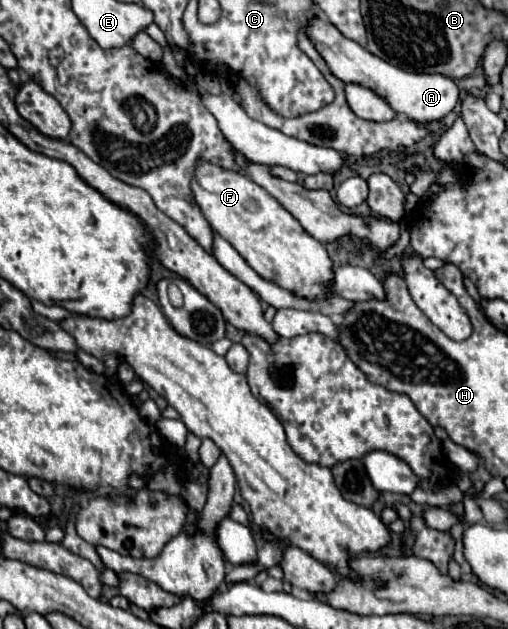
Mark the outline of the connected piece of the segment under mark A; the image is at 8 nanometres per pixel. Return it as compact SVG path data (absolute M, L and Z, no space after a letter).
M315 17L311 25L305 29L305 33L313 39L317 51L327 61L329 69L335 77L339 77L343 83L357 83L371 91L375 91L381 99L385 99L391 109L399 115L405 115L413 119L415 123L431 123L441 121L459 101L459 89L453 79L443 75L429 75L429 73L407 73L403 69L397 69L395 65L379 59L377 55L369 53L359 43L343 37L335 25L329 21Z

